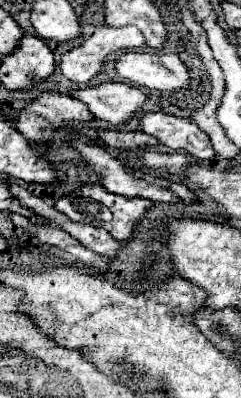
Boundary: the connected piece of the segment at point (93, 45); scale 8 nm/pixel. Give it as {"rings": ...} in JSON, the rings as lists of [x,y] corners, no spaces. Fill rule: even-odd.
{"rings":[[[100,25],[80,47],[62,53],[60,71],[74,83],[86,83],[100,71],[100,63],[108,53],[140,47],[144,47],[144,39],[136,27],[114,29],[110,25]]]}

